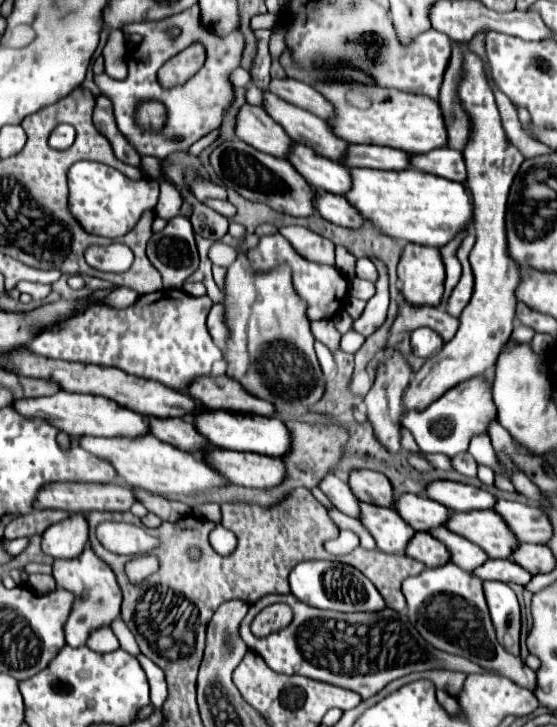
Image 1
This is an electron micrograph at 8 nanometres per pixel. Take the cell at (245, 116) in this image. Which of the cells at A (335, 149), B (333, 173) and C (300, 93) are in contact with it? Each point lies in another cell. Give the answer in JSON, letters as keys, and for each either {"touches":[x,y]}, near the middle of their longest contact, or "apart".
{"A":{"touches":[277,123]},"B":{"touches":[288,149]},"C":"apart"}

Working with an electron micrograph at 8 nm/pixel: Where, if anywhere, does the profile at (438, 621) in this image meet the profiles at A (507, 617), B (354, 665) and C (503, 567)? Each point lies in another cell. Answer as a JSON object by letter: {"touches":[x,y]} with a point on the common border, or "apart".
{"A":{"touches":[493,624]},"B":{"touches":[440,649]},"C":{"touches":[476,577]}}

